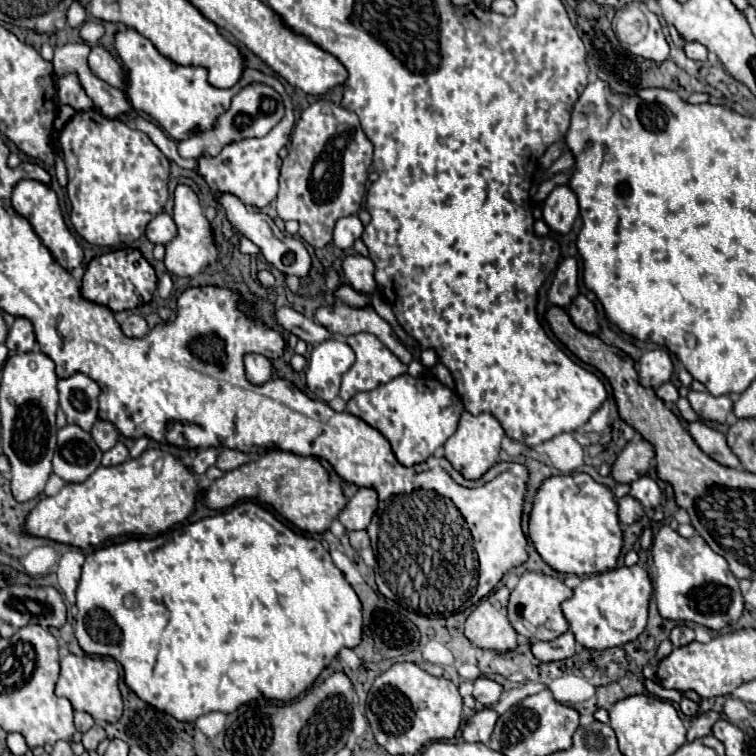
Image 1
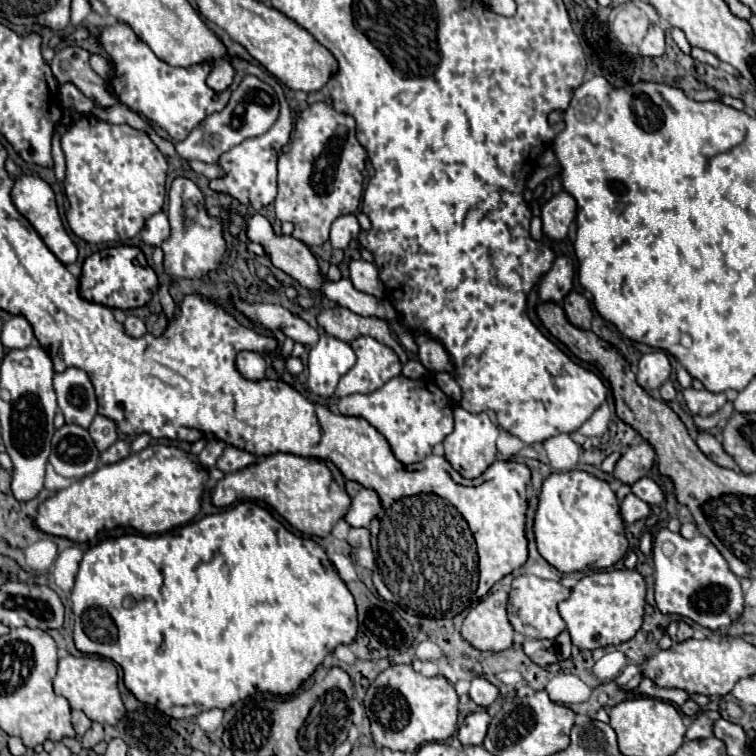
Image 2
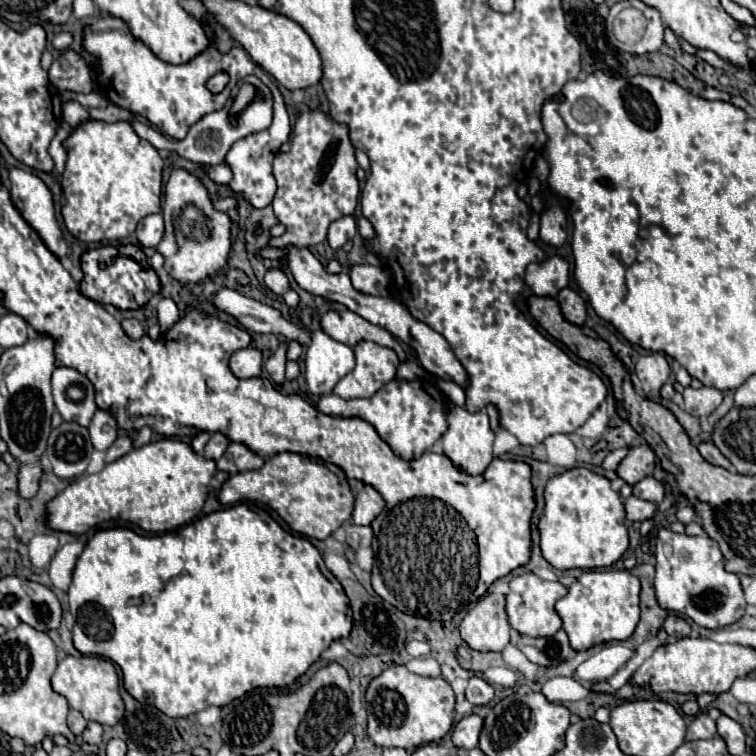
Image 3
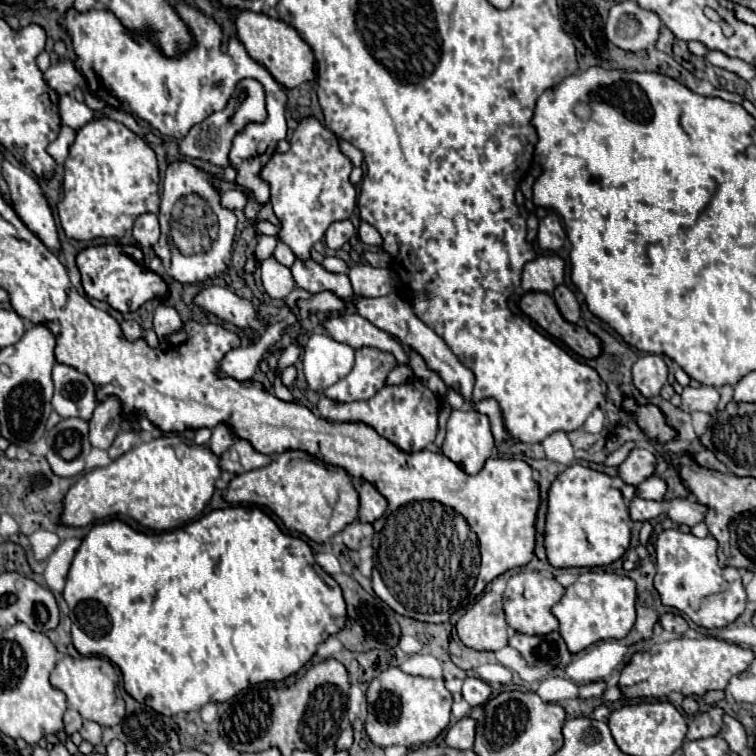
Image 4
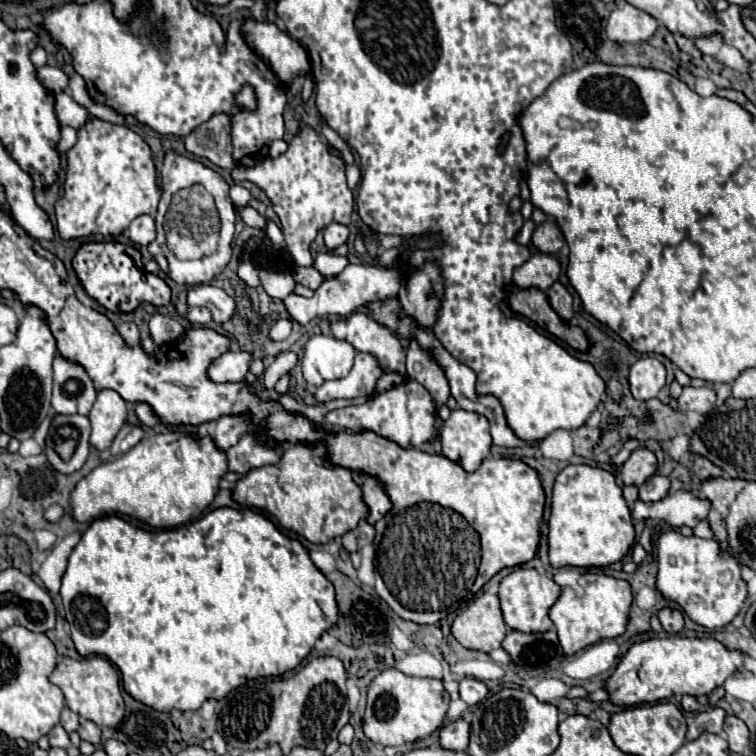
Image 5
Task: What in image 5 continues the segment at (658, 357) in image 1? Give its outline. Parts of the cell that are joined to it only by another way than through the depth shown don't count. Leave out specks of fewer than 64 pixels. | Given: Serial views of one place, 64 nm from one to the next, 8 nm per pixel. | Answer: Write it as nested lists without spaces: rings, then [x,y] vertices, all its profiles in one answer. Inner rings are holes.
[[[654,356],[640,358],[638,362],[632,364],[628,382],[630,382],[630,390],[634,398],[638,400],[656,398],[660,388],[666,384],[666,368]]]

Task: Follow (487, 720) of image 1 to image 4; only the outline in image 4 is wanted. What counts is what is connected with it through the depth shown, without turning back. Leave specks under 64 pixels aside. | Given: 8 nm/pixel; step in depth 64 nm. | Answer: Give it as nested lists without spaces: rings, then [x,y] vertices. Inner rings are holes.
[[[464,716],[446,730],[446,744],[458,750],[472,750],[474,736],[476,736],[476,720]]]

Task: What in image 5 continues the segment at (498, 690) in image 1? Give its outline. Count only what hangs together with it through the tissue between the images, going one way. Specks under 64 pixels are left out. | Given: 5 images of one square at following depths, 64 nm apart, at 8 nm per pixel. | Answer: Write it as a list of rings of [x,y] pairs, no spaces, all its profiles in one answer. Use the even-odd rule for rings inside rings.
[[[464,678],[460,682],[460,698],[468,704],[468,706],[476,706],[478,702],[482,702],[488,694],[488,688],[484,682],[476,680],[476,678]]]

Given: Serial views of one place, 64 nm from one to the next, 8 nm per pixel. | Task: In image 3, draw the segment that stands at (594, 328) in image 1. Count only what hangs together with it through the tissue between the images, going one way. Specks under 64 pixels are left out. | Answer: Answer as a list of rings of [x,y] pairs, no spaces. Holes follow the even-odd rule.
[[[564,288],[558,294],[558,302],[560,302],[562,314],[568,322],[572,322],[576,326],[584,326],[584,322],[586,322],[586,302],[580,298],[578,292],[574,292],[572,288]]]

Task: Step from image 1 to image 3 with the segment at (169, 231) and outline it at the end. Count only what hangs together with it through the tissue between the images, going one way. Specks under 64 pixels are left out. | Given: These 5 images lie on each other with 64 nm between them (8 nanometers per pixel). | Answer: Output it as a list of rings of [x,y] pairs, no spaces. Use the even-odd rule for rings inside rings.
[[[148,214],[144,220],[140,220],[136,228],[136,236],[142,246],[158,246],[164,238],[164,218],[162,214]]]

